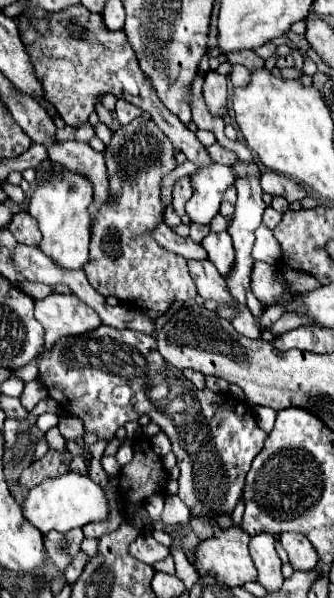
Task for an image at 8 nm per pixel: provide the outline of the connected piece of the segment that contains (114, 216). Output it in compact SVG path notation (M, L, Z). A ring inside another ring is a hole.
M139 117L113 131L103 155L109 175L109 197L113 201L111 205L101 205L93 219L89 261L83 267L87 281L99 295L115 295L123 305L137 309L165 313L177 301L191 303L197 289L187 271L187 259L159 247L151 237L151 231L163 221L161 179L177 167L171 141L151 119Z

